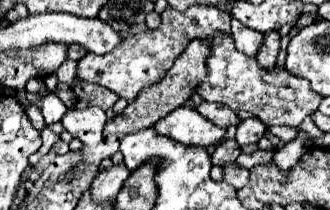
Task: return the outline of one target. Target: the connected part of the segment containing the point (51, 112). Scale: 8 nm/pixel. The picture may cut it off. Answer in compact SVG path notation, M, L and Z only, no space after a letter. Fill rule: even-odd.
M27 92L26 98L29 102L35 102L35 104L41 108L47 126L49 126L49 124L55 124L55 122L61 122L61 118L63 118L65 112L67 112L67 106L65 106L53 92L49 92L45 98Z

